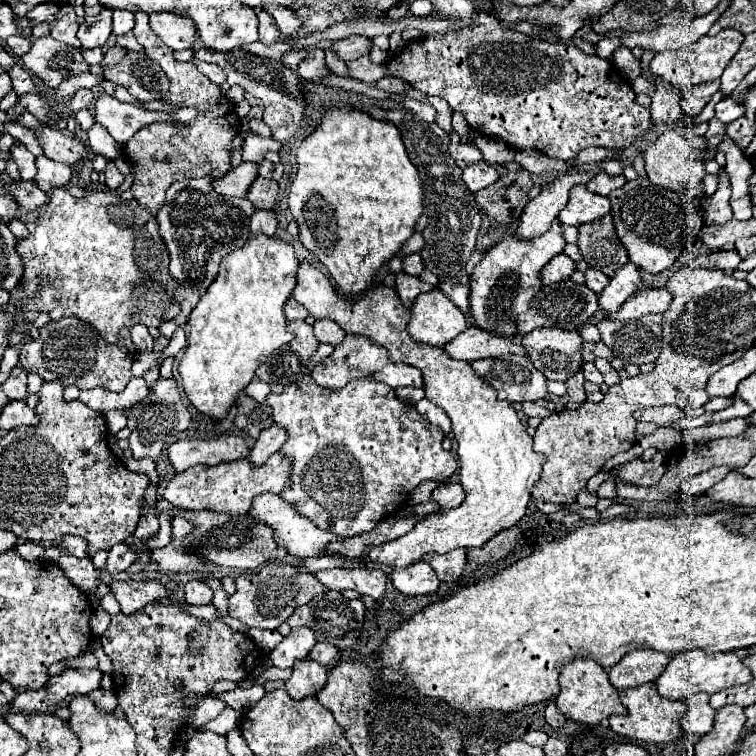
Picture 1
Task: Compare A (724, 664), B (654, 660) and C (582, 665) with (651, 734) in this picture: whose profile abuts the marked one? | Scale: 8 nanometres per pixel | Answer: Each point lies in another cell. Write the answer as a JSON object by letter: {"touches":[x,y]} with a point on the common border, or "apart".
{"A":{"touches":[665,697]},"B":{"touches":[637,685]},"C":{"touches":[622,705]}}

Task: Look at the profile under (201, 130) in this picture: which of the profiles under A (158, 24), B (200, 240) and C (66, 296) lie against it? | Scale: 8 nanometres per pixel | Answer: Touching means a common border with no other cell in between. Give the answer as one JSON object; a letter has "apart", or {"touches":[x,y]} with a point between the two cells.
{"A":{"touches":[161,40]},"B":{"touches":[174,182]},"C":{"touches":[144,207]}}

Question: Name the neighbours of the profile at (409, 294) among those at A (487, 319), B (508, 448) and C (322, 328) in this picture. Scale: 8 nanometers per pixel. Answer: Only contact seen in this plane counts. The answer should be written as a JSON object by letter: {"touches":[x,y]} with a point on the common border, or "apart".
{"A":"apart","B":{"touches":[401,299]},"C":"apart"}

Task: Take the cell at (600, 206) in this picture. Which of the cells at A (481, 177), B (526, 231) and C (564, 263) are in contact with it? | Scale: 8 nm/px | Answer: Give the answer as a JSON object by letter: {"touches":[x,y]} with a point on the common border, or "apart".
{"A":"apart","B":{"touches":[568,197]},"C":"apart"}

